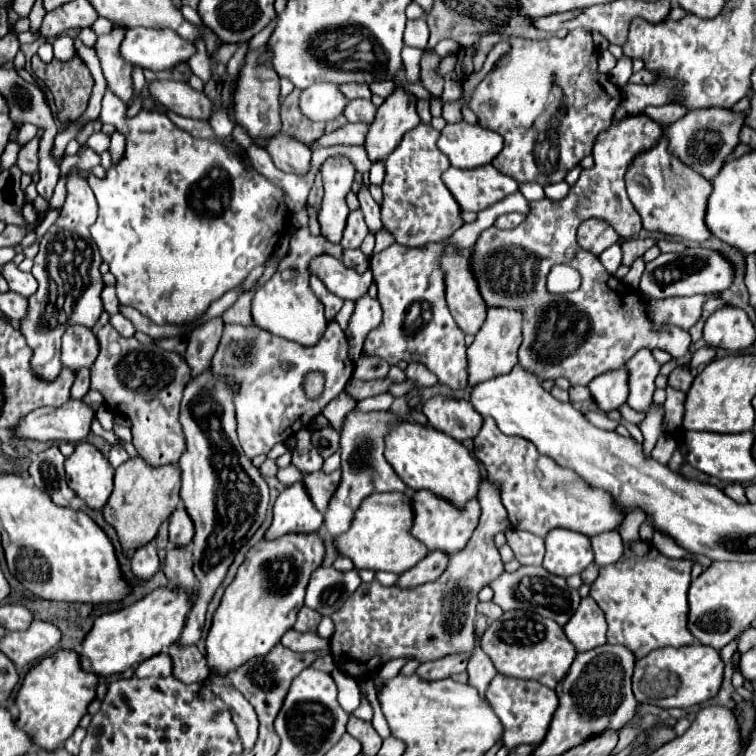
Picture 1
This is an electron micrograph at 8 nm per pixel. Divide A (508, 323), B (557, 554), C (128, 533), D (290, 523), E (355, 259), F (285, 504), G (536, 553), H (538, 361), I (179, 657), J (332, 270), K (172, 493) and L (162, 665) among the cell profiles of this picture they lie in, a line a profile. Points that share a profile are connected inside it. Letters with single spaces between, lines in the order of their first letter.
A
B
C K
D F
E
G
H
I
J
L

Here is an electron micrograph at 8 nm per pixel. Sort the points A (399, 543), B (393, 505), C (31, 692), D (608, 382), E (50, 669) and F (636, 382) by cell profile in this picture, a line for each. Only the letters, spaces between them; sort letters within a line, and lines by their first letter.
A B
C E
D
F

